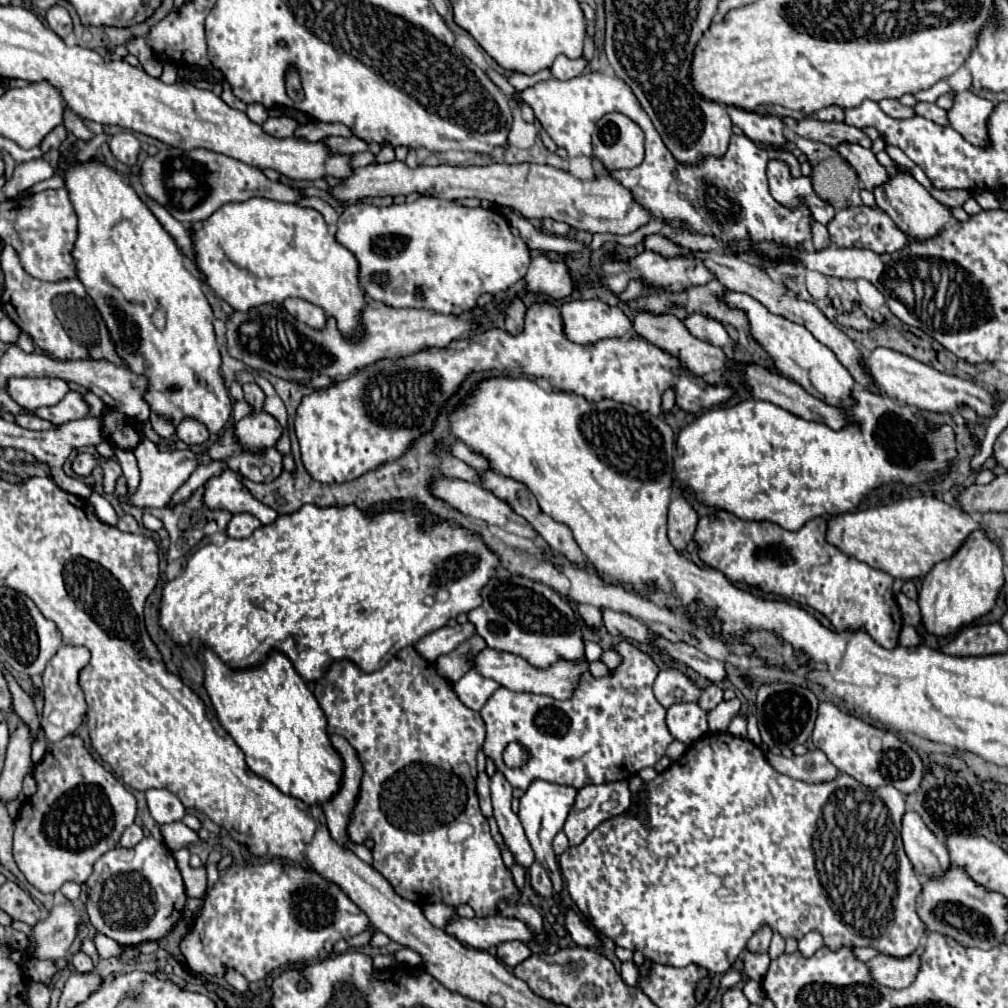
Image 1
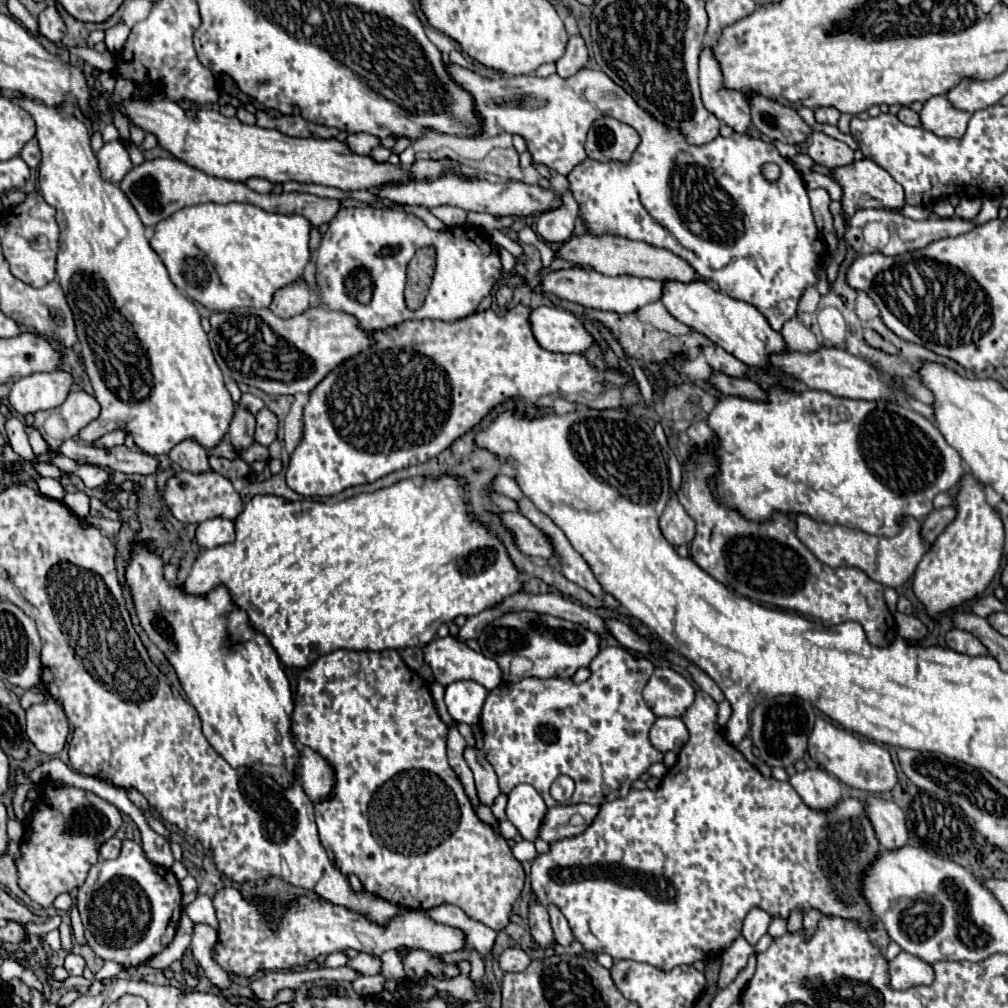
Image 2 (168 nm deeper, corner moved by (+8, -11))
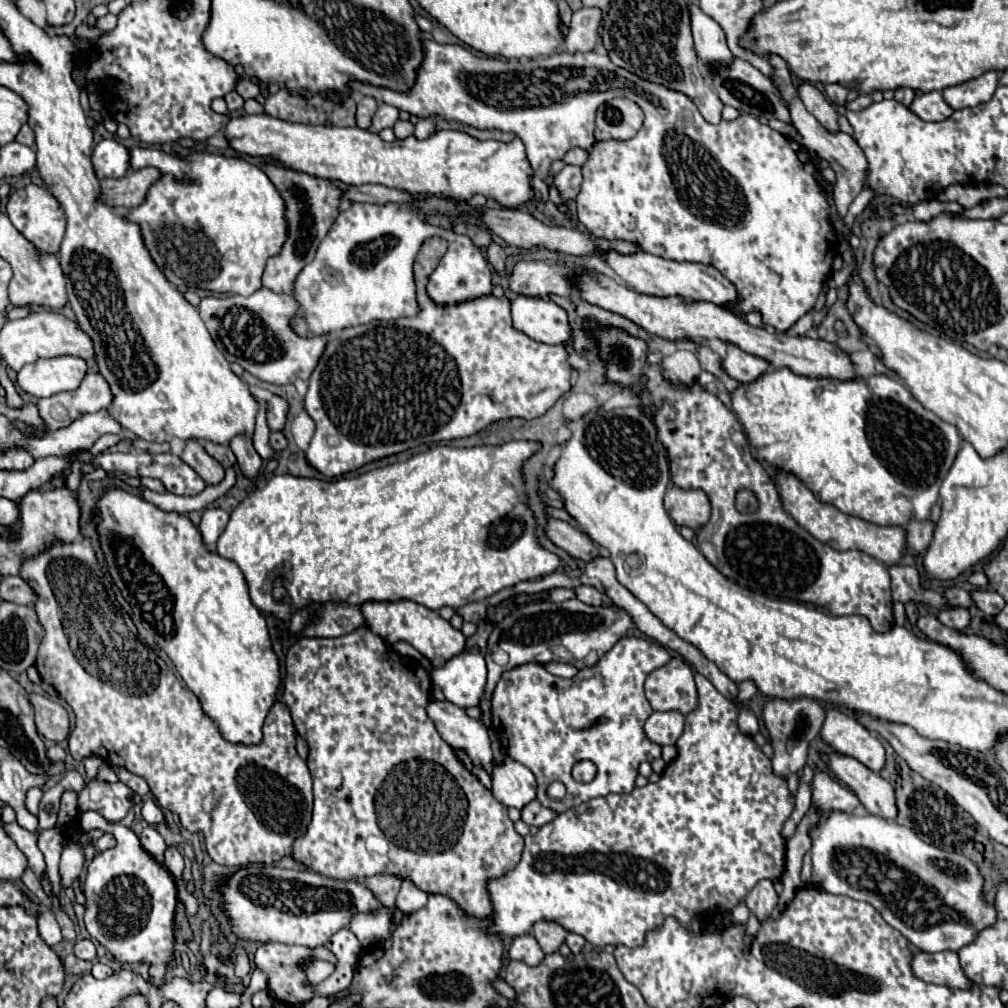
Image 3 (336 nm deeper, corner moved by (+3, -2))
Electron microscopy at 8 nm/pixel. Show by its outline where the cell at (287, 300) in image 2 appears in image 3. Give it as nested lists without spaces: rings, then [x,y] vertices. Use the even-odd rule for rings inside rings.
[[[279,161],[265,163],[261,171],[269,175],[271,183],[277,187],[281,199],[285,201],[285,221],[289,223],[289,239],[285,239],[281,251],[273,255],[273,259],[267,259],[267,267],[263,271],[261,283],[263,287],[275,293],[291,293],[295,277],[305,267],[305,261],[311,261],[315,257],[319,243],[323,241],[329,227],[337,219],[343,191],[329,179],[319,179],[319,177],[295,171],[291,167],[285,167]]]

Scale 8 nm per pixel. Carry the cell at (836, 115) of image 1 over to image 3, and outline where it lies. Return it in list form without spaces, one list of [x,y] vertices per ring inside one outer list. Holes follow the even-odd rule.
[[[827,83],[825,85],[825,95],[829,97],[829,101],[833,101],[835,105],[841,107],[847,99],[847,89],[843,85],[837,85],[837,83]]]

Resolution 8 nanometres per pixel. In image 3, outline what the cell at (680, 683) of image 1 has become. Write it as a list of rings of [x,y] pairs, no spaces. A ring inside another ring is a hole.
[[[673,657],[647,677],[645,695],[655,711],[679,711],[687,715],[697,707],[697,687],[691,665],[681,657]]]

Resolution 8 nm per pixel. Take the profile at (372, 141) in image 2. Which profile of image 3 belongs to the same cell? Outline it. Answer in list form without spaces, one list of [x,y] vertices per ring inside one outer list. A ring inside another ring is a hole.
[[[381,103],[379,109],[377,109],[377,113],[375,113],[375,117],[373,117],[373,125],[369,127],[369,131],[379,133],[385,127],[393,127],[397,119],[399,119],[399,111],[395,107],[391,107],[391,105]]]

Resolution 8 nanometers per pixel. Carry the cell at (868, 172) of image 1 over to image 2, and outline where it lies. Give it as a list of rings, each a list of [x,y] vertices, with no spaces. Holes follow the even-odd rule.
[[[812,132],[808,142],[808,156],[816,164],[826,166],[828,170],[840,168],[844,164],[852,164],[854,160],[854,152],[844,142],[838,142],[822,132]]]

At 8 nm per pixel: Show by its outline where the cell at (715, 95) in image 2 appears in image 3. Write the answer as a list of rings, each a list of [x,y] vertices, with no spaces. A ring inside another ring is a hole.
[[[695,3],[689,5],[689,19],[691,19],[693,43],[699,59],[709,67],[729,65],[733,59],[733,53],[727,47],[721,25],[709,15],[705,15]]]

